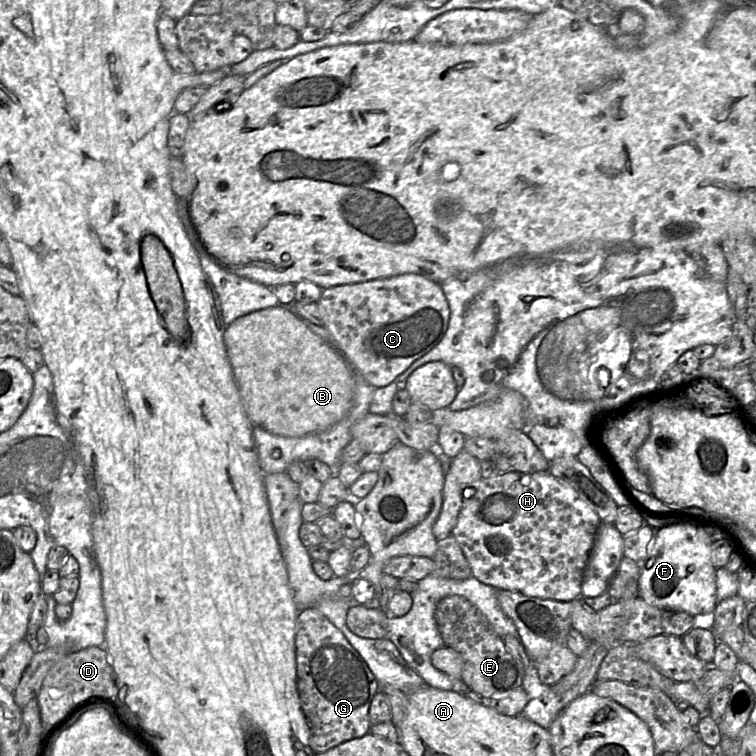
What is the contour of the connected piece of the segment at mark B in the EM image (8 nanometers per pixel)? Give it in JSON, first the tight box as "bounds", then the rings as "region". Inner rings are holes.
{"bounds":[224,307,355,437],"region":[[[271,307],[249,313],[236,319],[226,326],[224,332],[227,355],[238,387],[243,409],[254,426],[259,426],[274,435],[301,437],[324,431],[339,422],[349,412],[352,406],[355,388],[354,367],[348,365],[343,355],[334,347],[331,341],[326,341],[315,334],[305,325],[303,320],[302,317],[297,316],[296,313],[288,309]]]}

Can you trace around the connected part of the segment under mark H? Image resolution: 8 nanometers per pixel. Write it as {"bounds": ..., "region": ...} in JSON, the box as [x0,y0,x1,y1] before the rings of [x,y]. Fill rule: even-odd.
{"bounds":[452,472,601,601],"region":[[[500,472],[489,478],[481,478],[477,485],[467,488],[464,491],[462,508],[458,515],[452,535],[456,539],[465,555],[473,576],[496,589],[518,591],[531,597],[540,597],[558,601],[572,601],[581,597],[581,587],[585,570],[589,558],[587,551],[591,539],[596,531],[601,527],[601,519],[598,514],[578,495],[569,485],[561,482],[550,472],[520,473],[520,472]]]}

